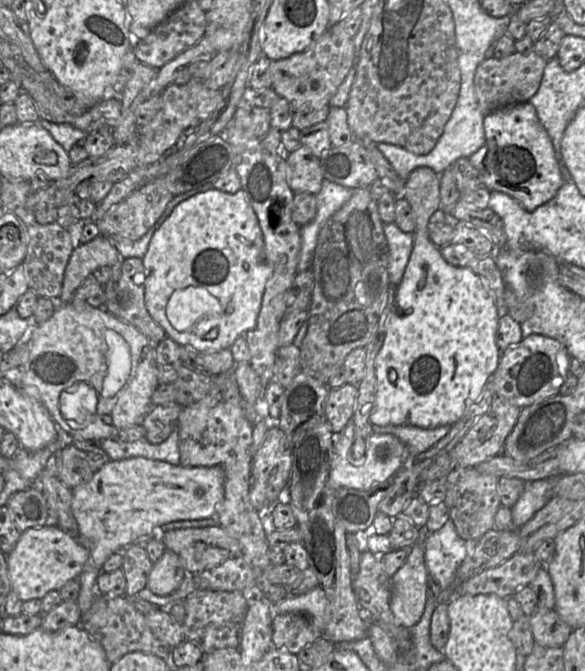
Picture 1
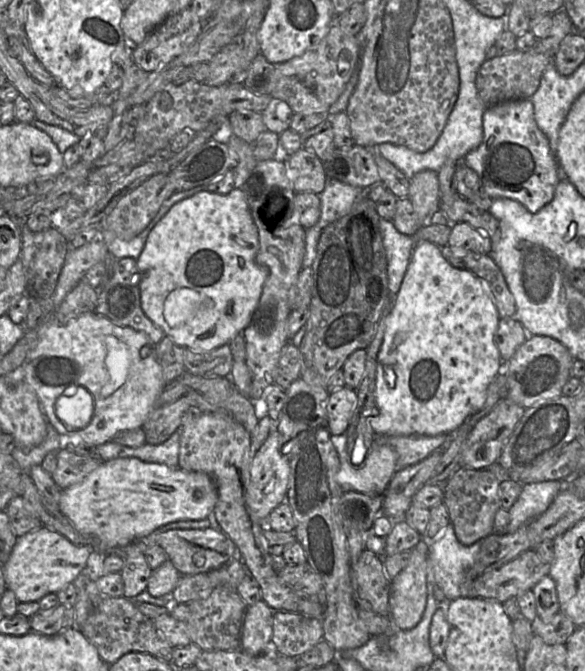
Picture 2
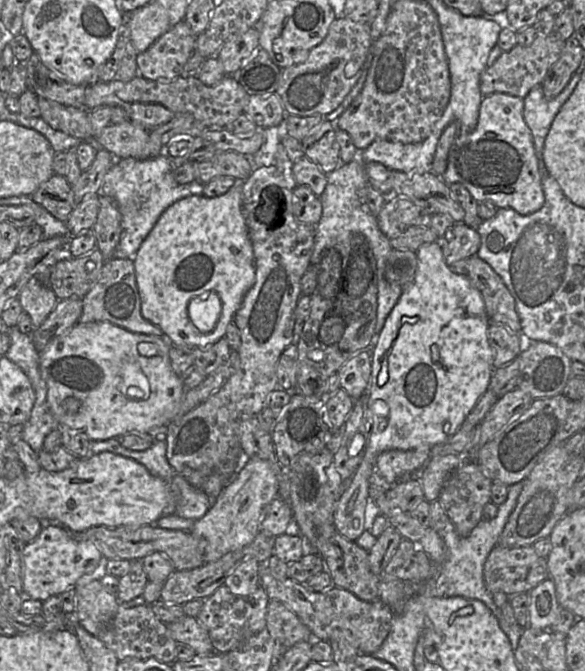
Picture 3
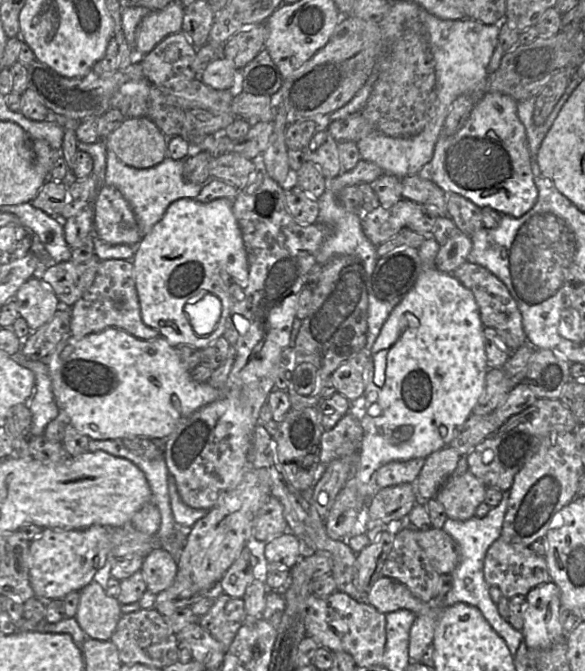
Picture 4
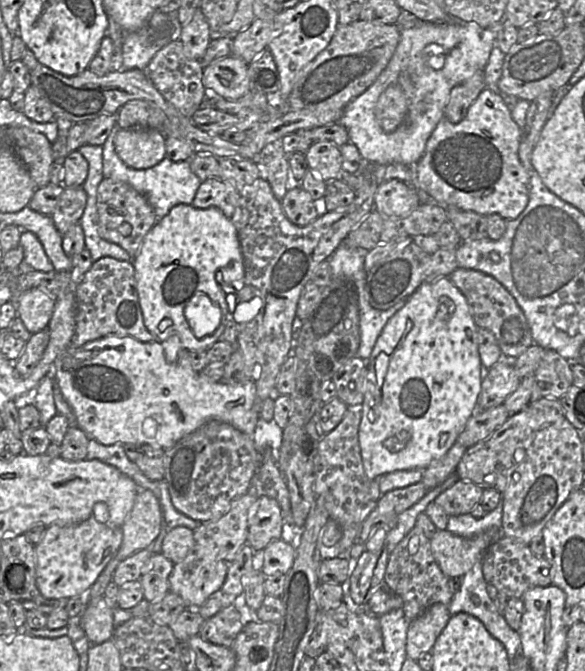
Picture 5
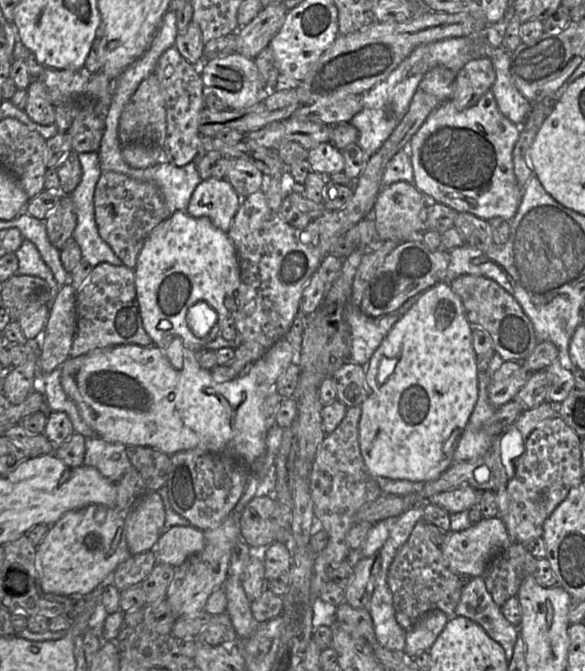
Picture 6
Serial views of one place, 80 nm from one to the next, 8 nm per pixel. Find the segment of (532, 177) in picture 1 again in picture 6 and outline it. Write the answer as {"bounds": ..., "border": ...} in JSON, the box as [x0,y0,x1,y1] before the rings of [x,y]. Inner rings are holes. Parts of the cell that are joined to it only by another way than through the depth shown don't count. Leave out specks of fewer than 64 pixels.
{"bounds":[409,90,524,221],"border":[[[491,90],[474,106],[462,111],[448,100],[429,115],[409,142],[413,184],[430,201],[444,204],[457,212],[470,213],[486,221],[494,217],[511,221],[517,213],[524,191],[518,186],[512,157],[519,134],[520,126],[499,111]]]}

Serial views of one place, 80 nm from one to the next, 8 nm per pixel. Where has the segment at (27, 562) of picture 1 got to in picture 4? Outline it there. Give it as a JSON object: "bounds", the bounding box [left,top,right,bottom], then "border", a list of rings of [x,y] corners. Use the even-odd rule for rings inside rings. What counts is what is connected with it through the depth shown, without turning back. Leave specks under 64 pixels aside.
{"bounds":[29,525,109,601],"border":[[[101,525],[74,530],[44,528],[29,545],[29,582],[35,597],[43,601],[63,599],[68,593],[79,592],[88,585],[108,557],[109,529]]]}

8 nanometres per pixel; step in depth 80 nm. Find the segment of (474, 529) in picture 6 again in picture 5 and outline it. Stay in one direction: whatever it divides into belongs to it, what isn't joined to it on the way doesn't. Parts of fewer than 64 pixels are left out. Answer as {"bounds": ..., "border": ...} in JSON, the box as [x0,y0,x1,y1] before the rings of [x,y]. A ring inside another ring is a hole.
{"bounds":[430,529,501,580],"border":[[[437,529],[430,539],[431,551],[442,572],[449,578],[460,580],[501,536],[501,530],[494,530],[464,538],[447,529]]]}

